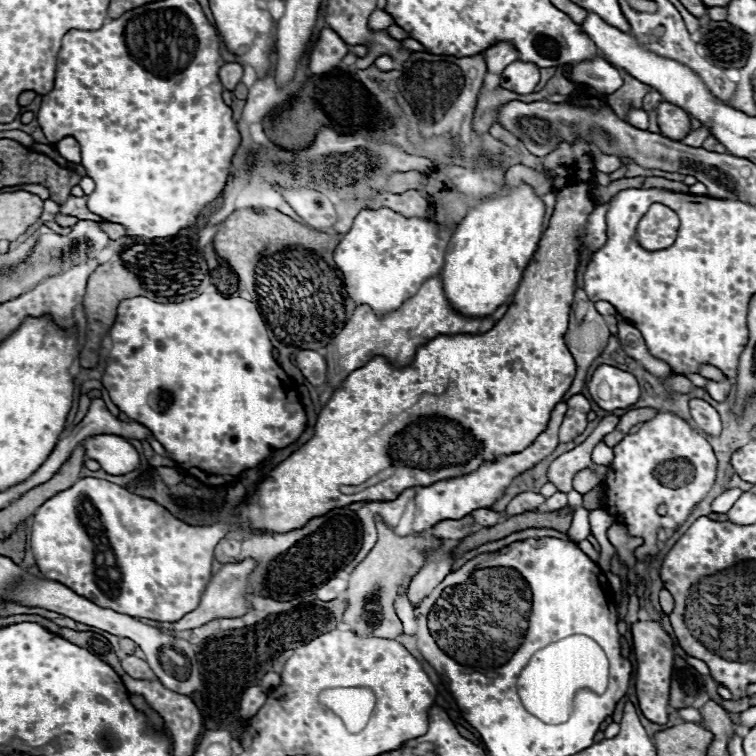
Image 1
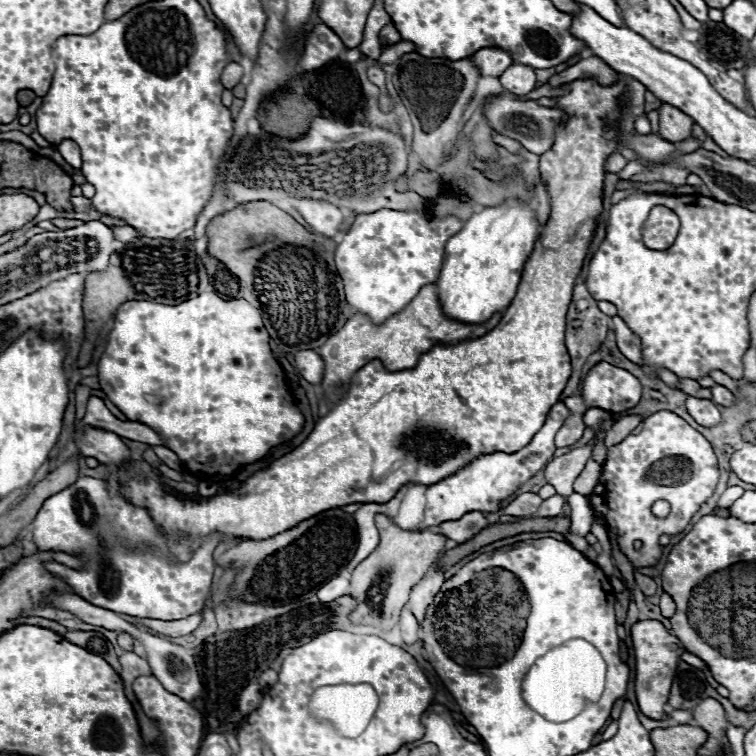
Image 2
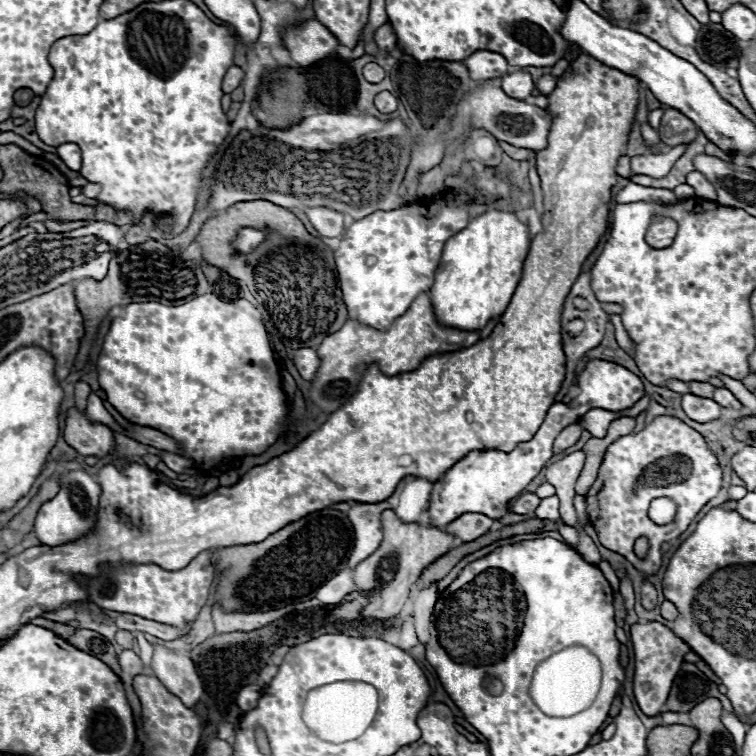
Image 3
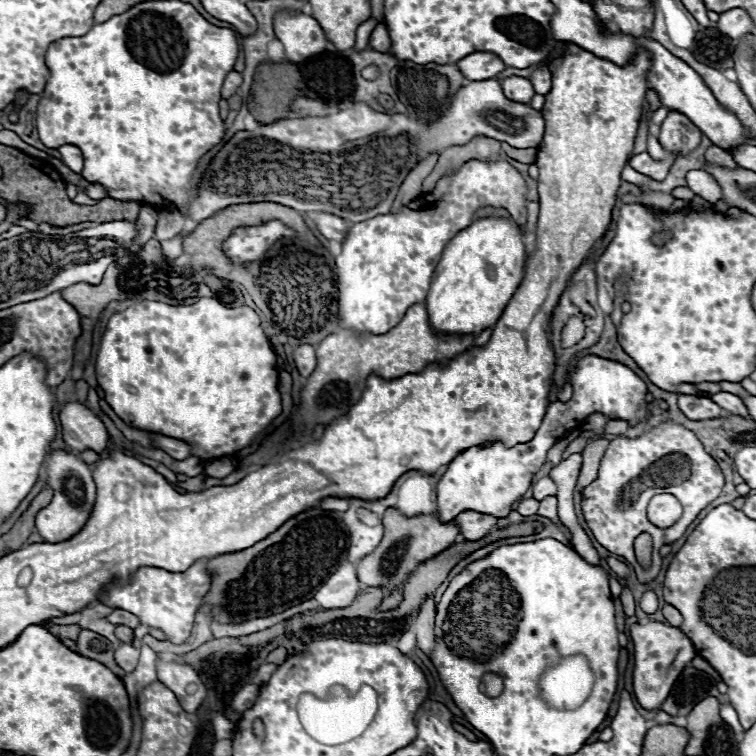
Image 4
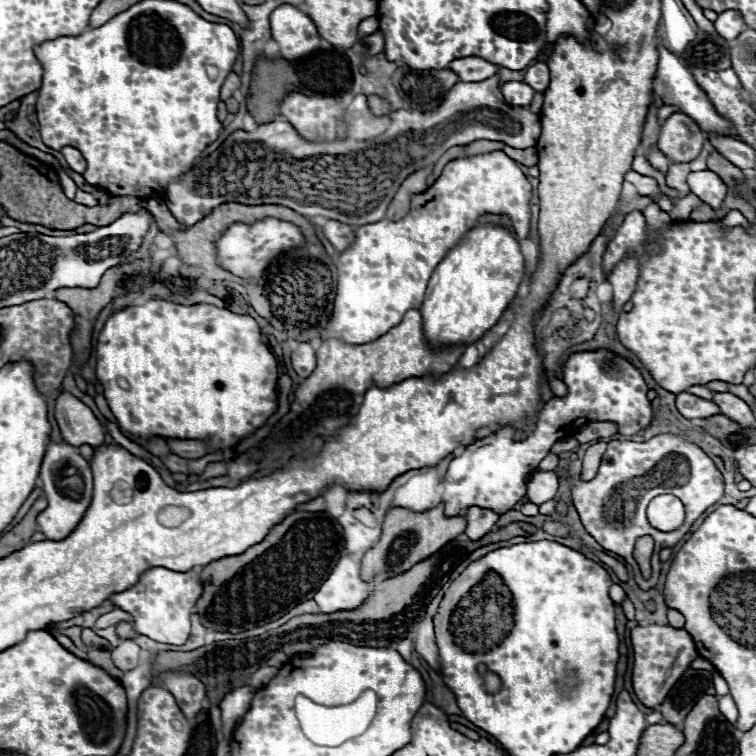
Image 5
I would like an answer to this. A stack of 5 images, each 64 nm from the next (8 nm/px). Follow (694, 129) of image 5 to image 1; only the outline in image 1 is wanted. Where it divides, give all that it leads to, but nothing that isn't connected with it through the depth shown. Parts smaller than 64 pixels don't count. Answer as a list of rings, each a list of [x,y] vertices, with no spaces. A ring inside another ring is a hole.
[[[662,102],[656,110],[658,110],[658,124],[660,124],[662,136],[668,136],[672,140],[682,140],[688,136],[690,116],[682,108],[670,102]]]

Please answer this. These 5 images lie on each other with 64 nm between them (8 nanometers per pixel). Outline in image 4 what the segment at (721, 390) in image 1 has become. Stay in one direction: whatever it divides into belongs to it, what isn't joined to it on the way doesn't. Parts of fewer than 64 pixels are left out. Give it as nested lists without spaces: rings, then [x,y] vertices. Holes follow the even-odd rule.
[[[716,392],[716,394],[712,394],[712,400],[714,400],[720,408],[728,410],[728,412],[734,414],[734,416],[750,418],[746,404],[744,404],[738,396],[734,396],[734,394],[730,394],[730,392]]]

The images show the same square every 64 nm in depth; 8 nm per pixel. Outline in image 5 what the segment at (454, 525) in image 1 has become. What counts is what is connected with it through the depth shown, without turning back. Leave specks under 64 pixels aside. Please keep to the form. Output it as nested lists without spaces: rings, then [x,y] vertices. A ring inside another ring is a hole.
[[[470,506],[468,512],[466,512],[466,520],[468,520],[468,526],[466,526],[466,536],[470,540],[478,540],[482,538],[484,534],[488,534],[494,524],[500,520],[502,514],[490,510],[490,508],[480,508],[480,506]]]

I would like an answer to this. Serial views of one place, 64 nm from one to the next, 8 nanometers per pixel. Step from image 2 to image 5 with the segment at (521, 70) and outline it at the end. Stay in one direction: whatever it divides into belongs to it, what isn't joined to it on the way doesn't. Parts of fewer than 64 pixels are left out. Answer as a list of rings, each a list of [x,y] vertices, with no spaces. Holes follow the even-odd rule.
[[[506,82],[502,84],[502,94],[512,106],[528,106],[532,102],[534,90],[526,82]]]

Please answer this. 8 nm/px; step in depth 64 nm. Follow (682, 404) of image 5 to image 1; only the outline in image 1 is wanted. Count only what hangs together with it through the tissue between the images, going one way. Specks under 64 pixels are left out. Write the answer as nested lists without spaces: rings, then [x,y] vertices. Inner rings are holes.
[[[692,398],[690,400],[690,414],[692,418],[696,420],[698,428],[708,432],[708,434],[720,434],[722,430],[722,422],[720,422],[720,416],[718,412],[708,404],[704,402],[702,398]]]

